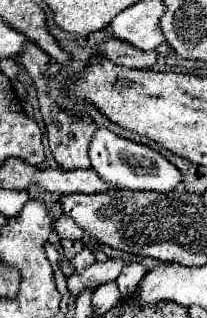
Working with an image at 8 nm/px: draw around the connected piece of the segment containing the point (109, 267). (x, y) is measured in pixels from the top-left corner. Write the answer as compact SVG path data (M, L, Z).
M109 259L105 263L95 263L93 267L85 269L85 271L79 271L79 273L73 273L67 277L67 285L69 285L69 291L73 295L79 295L81 289L85 287L99 287L101 283L107 283L107 281L115 281L117 275L127 267L131 265L133 261L129 259Z

